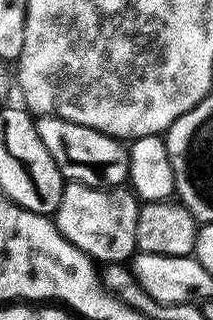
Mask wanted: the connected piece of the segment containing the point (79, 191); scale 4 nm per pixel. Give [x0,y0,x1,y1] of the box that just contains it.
[54,184,141,263]

